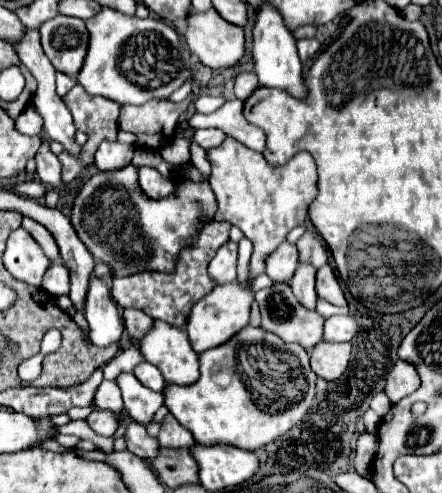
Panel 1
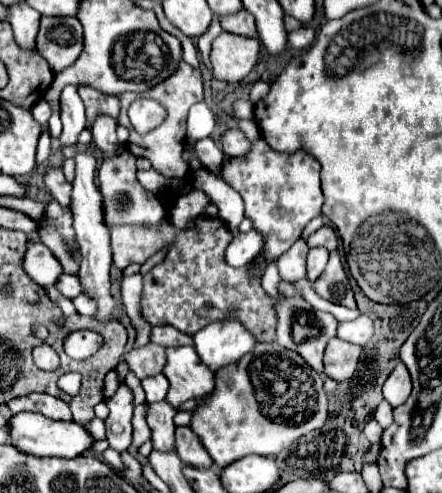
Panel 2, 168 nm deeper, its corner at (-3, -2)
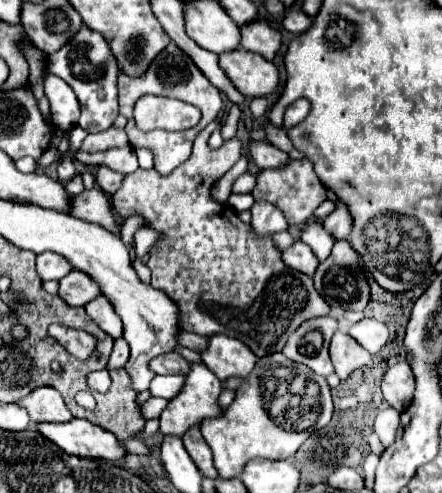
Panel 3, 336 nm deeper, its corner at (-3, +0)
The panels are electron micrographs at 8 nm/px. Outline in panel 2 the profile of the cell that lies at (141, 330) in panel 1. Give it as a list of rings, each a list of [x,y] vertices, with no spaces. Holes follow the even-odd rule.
[[[154,326],[150,330],[150,342],[158,346],[184,346],[184,344],[194,344],[188,334],[182,334],[174,326]]]

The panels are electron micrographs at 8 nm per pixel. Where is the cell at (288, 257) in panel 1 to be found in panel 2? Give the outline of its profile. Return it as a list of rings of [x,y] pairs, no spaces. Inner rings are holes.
[[[298,240],[294,242],[294,246],[284,252],[278,260],[276,260],[276,266],[280,270],[280,278],[282,280],[300,280],[306,276],[306,254],[308,254],[308,246],[306,246],[306,240]]]

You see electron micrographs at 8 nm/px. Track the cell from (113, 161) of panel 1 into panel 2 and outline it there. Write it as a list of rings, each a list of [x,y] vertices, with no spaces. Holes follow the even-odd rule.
[[[100,116],[92,126],[92,140],[102,150],[102,158],[120,156],[122,148],[116,138],[116,122],[108,116]]]

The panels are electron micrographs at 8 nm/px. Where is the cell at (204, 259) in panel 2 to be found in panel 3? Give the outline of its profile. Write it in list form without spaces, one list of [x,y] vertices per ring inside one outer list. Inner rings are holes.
[[[212,122],[212,124],[208,124],[208,126],[198,134],[198,138],[194,140],[192,154],[190,154],[190,158],[186,160],[186,164],[180,164],[170,176],[160,176],[154,168],[152,168],[152,170],[142,170],[142,168],[138,168],[136,172],[128,174],[128,176],[122,180],[120,190],[112,196],[112,204],[114,204],[116,212],[118,212],[122,218],[126,218],[126,216],[132,214],[132,212],[138,212],[138,214],[142,214],[142,216],[146,218],[146,224],[148,224],[148,226],[160,230],[160,232],[166,236],[154,250],[150,250],[149,252],[150,260],[148,260],[148,268],[152,270],[152,282],[150,282],[150,284],[152,284],[154,288],[166,292],[166,294],[178,304],[182,330],[184,330],[184,332],[196,332],[196,334],[200,334],[200,336],[224,334],[224,336],[238,338],[238,340],[244,342],[258,358],[264,358],[264,356],[268,356],[268,354],[282,352],[282,348],[284,348],[288,336],[290,336],[300,324],[304,324],[304,320],[310,320],[310,318],[316,318],[316,316],[328,316],[328,314],[330,314],[330,306],[328,306],[326,300],[316,292],[316,288],[314,288],[310,276],[304,276],[302,272],[296,272],[296,270],[288,268],[288,266],[282,262],[282,252],[274,246],[272,238],[268,238],[268,240],[256,240],[256,236],[252,236],[252,228],[248,228],[248,224],[244,224],[244,222],[238,218],[238,214],[236,214],[236,210],[234,210],[232,206],[228,206],[228,204],[218,204],[218,202],[210,196],[210,190],[212,190],[214,182],[216,182],[220,176],[224,176],[226,170],[230,170],[230,168],[240,160],[240,156],[242,156],[242,140],[240,140],[238,136],[234,136],[234,138],[230,138],[230,140],[224,140],[224,144],[222,144],[220,148],[210,148],[210,146],[208,146],[208,138],[210,138],[210,134],[214,132],[216,126],[218,126],[218,122]]]

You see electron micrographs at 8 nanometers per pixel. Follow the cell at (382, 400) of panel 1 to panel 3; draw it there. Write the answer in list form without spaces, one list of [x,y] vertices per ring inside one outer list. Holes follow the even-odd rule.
[[[386,408],[386,410],[378,412],[376,422],[374,422],[374,432],[380,436],[380,440],[386,448],[394,442],[398,426],[400,426],[400,414],[394,408]]]

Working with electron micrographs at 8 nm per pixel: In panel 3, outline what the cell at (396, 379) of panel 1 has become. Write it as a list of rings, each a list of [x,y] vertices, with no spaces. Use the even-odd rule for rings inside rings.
[[[398,362],[396,366],[386,370],[382,380],[382,394],[394,410],[402,412],[412,402],[414,388],[416,380],[408,362]]]

